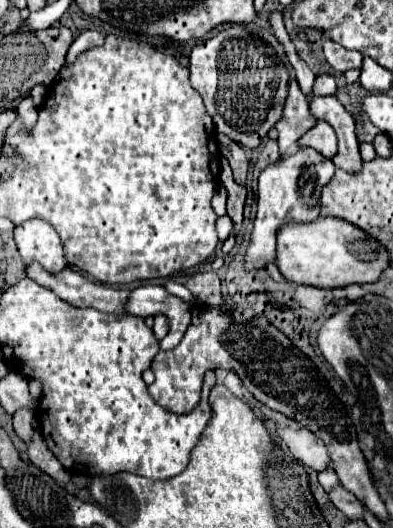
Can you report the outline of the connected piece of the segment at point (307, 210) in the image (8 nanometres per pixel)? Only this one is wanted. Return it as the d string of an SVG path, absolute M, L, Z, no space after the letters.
M300 149L296 155L284 157L274 165L268 165L260 179L258 179L258 213L256 213L256 221L254 221L254 231L248 243L248 251L244 257L244 269L246 271L260 271L266 269L270 263L276 263L276 233L288 225L288 223L312 223L316 219L320 219L320 193L322 187L334 177L334 163L326 157L322 157L318 151L314 149Z

